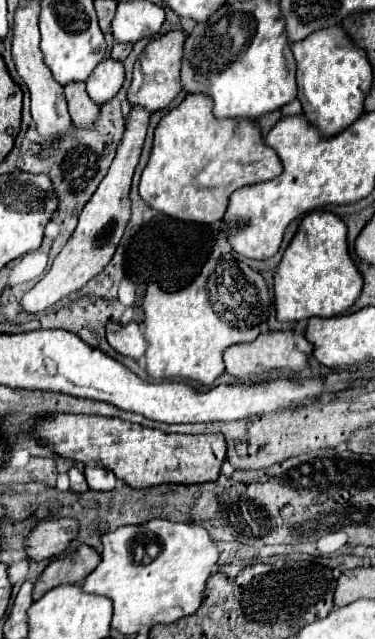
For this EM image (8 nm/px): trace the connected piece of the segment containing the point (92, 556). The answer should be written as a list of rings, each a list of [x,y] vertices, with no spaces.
[[[80,545],[74,553],[52,561],[36,581],[34,599],[40,599],[50,589],[62,583],[82,583],[100,563],[100,553],[88,545]]]

